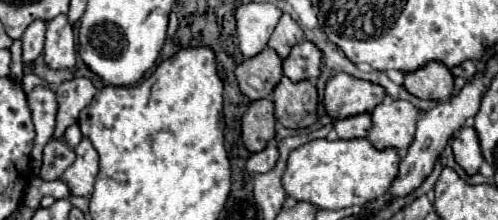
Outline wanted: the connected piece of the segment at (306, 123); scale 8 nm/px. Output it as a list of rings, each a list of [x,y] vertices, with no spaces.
[[[287,76],[281,78],[271,96],[275,104],[275,118],[285,128],[309,128],[317,122],[317,88],[309,80],[291,82]]]

